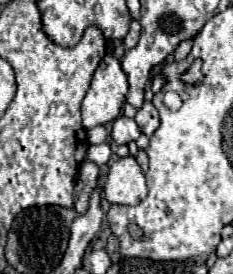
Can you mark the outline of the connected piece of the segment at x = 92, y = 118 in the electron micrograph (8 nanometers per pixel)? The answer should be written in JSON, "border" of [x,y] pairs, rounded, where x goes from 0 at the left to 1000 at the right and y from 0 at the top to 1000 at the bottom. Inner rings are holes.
{"border":[[[459,197],[433,219],[425,248],[408,255],[391,321],[348,380],[356,460],[382,474],[399,460],[485,445],[519,416],[545,336],[554,336],[554,299],[545,270],[519,248],[511,212]]]}

